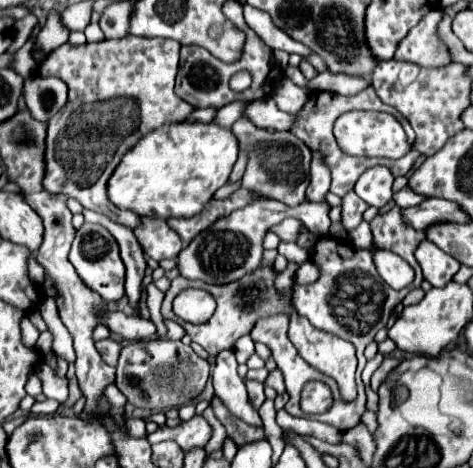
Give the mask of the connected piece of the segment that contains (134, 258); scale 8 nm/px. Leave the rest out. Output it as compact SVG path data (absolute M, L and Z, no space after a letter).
M83 210L85 222L95 222L105 226L111 236L117 240L119 248L121 248L121 258L125 262L127 268L127 282L125 282L125 292L129 298L129 306L133 308L135 316L139 316L139 298L141 298L141 284L143 284L143 276L145 276L145 258L143 258L143 248L137 242L133 230L109 220L103 214L97 214L93 210Z

